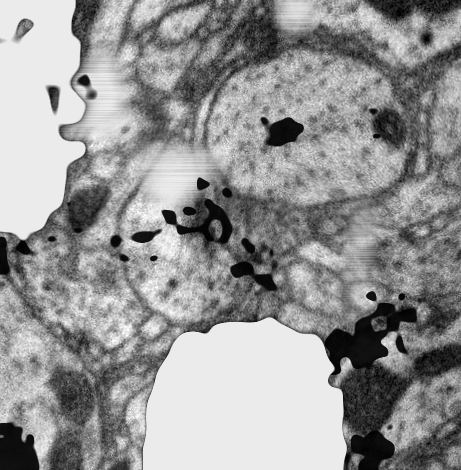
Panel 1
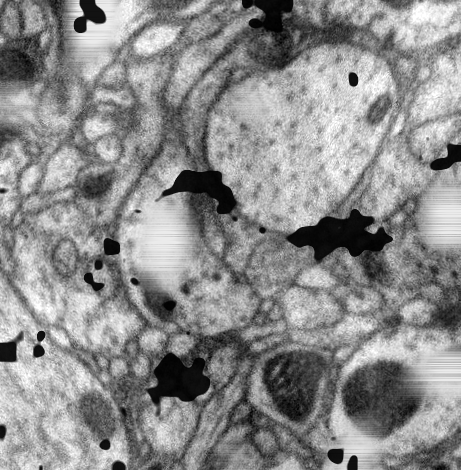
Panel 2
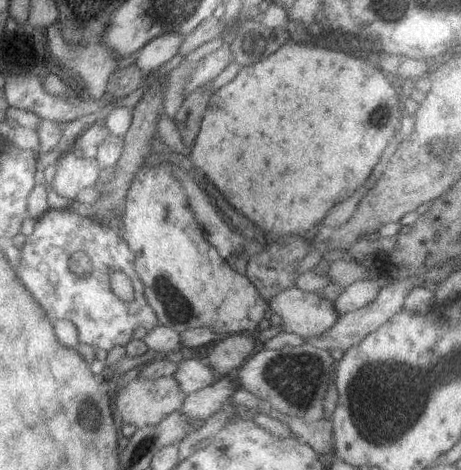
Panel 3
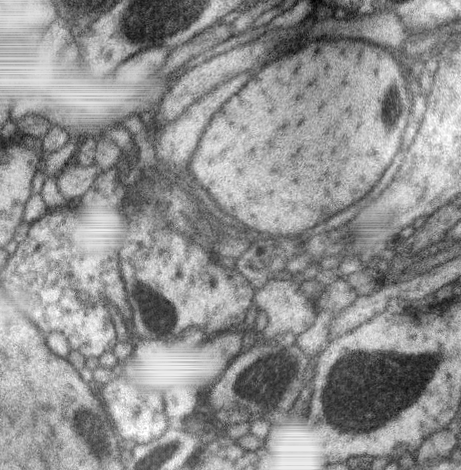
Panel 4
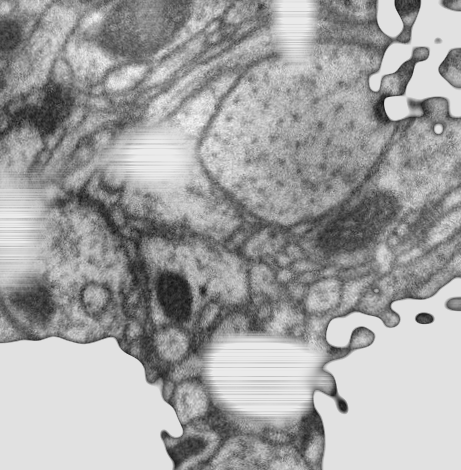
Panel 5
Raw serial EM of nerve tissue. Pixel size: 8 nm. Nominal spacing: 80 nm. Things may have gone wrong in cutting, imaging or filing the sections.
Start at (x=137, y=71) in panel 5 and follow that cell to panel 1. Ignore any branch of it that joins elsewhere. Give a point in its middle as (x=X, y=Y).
(x=180, y=25)

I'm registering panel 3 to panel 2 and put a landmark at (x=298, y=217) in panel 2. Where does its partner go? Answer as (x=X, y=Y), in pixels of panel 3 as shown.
(x=297, y=213)

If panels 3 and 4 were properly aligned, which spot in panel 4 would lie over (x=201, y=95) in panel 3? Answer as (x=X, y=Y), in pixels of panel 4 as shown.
(x=200, y=103)

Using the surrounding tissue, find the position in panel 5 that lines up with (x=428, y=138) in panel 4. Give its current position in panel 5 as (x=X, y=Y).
(x=411, y=136)

